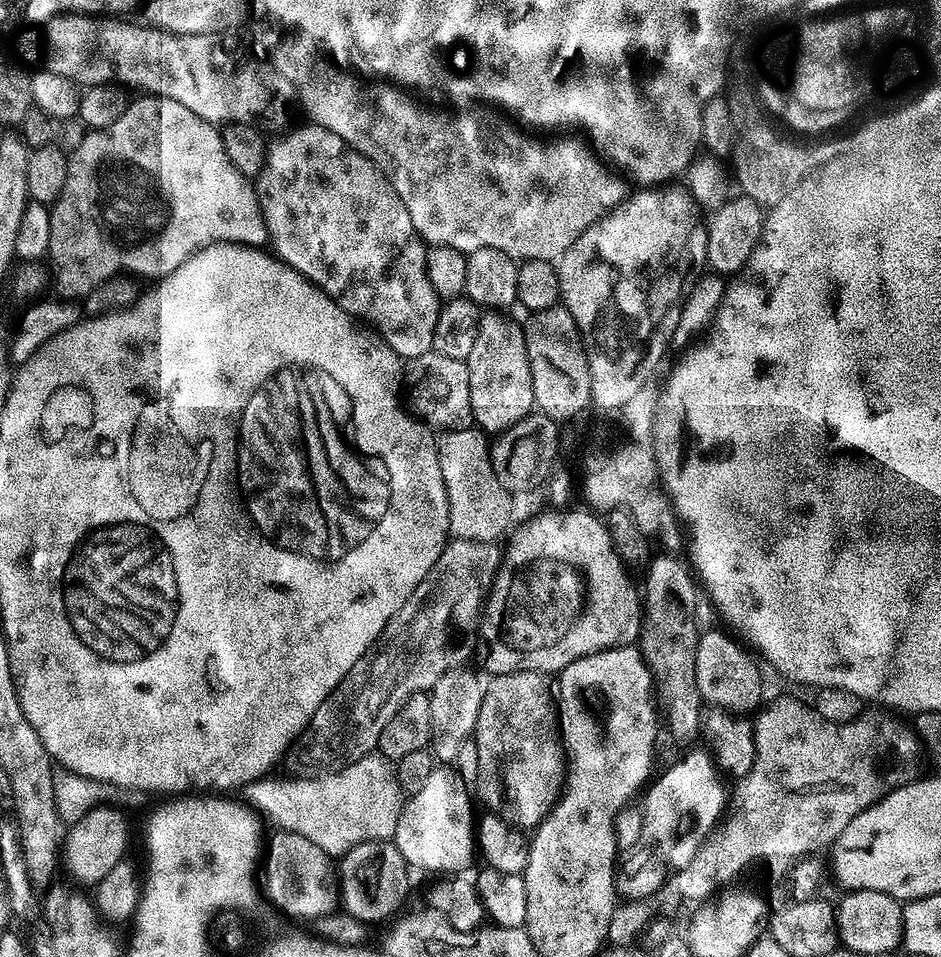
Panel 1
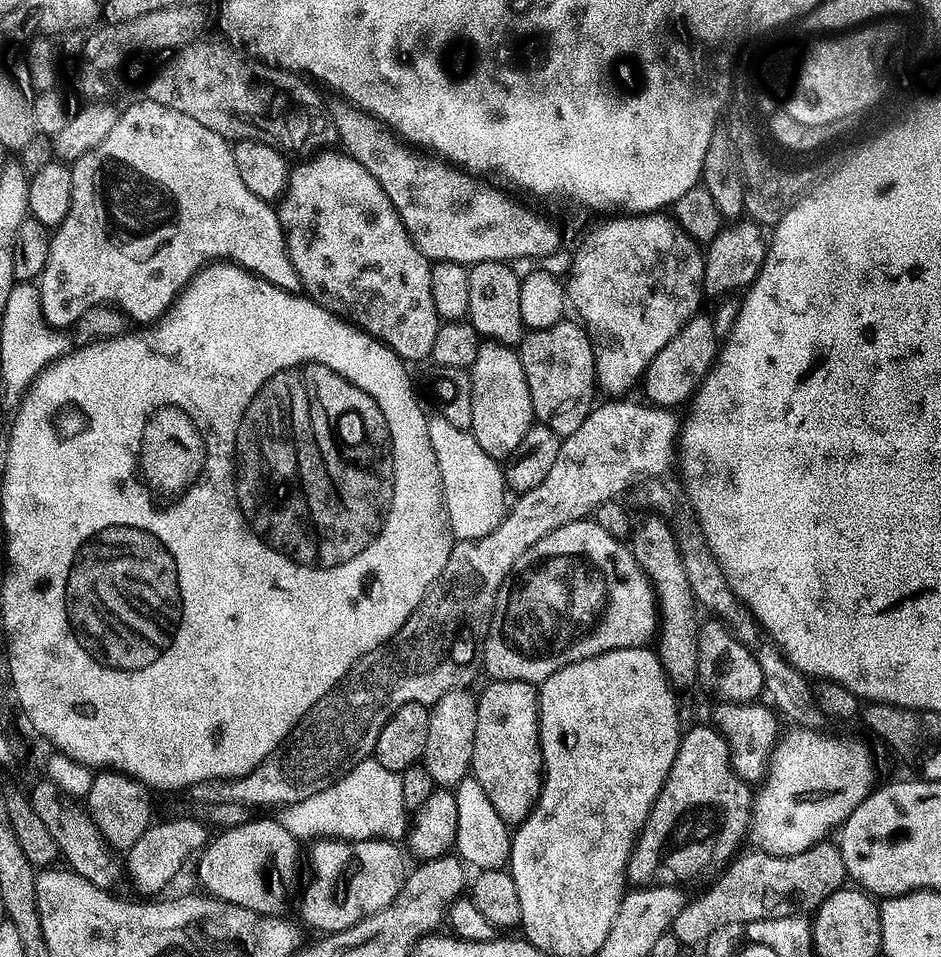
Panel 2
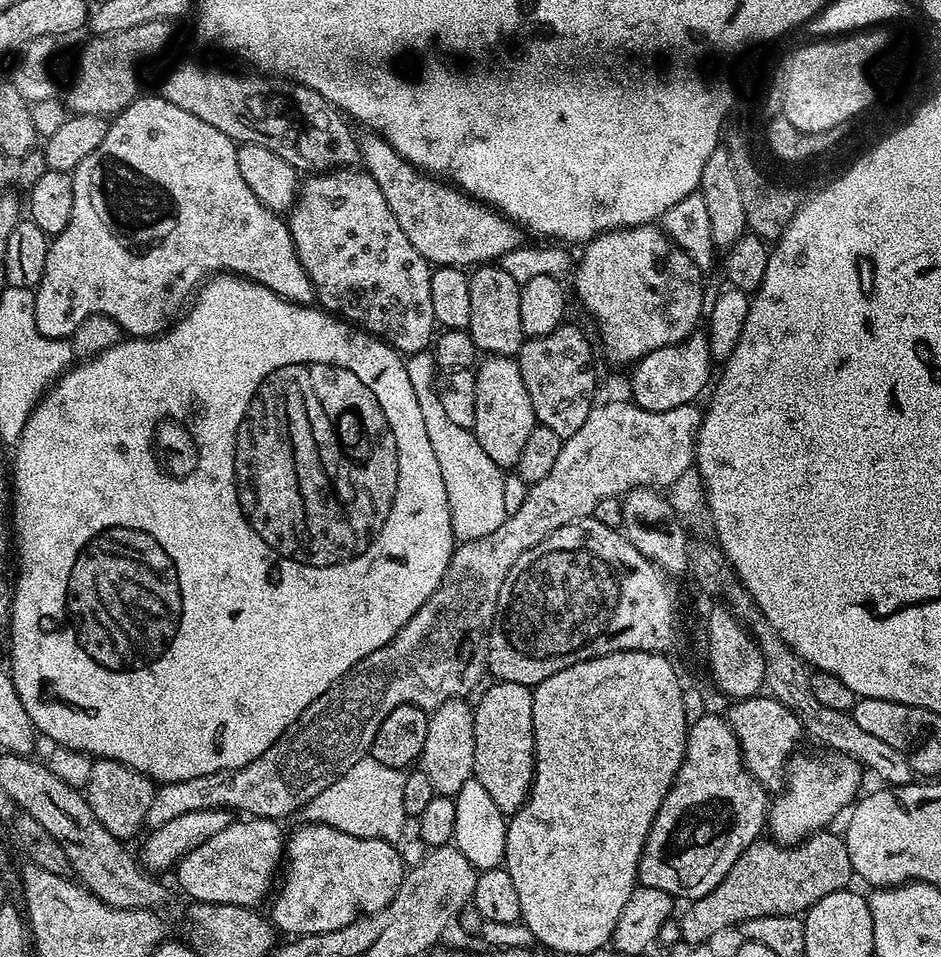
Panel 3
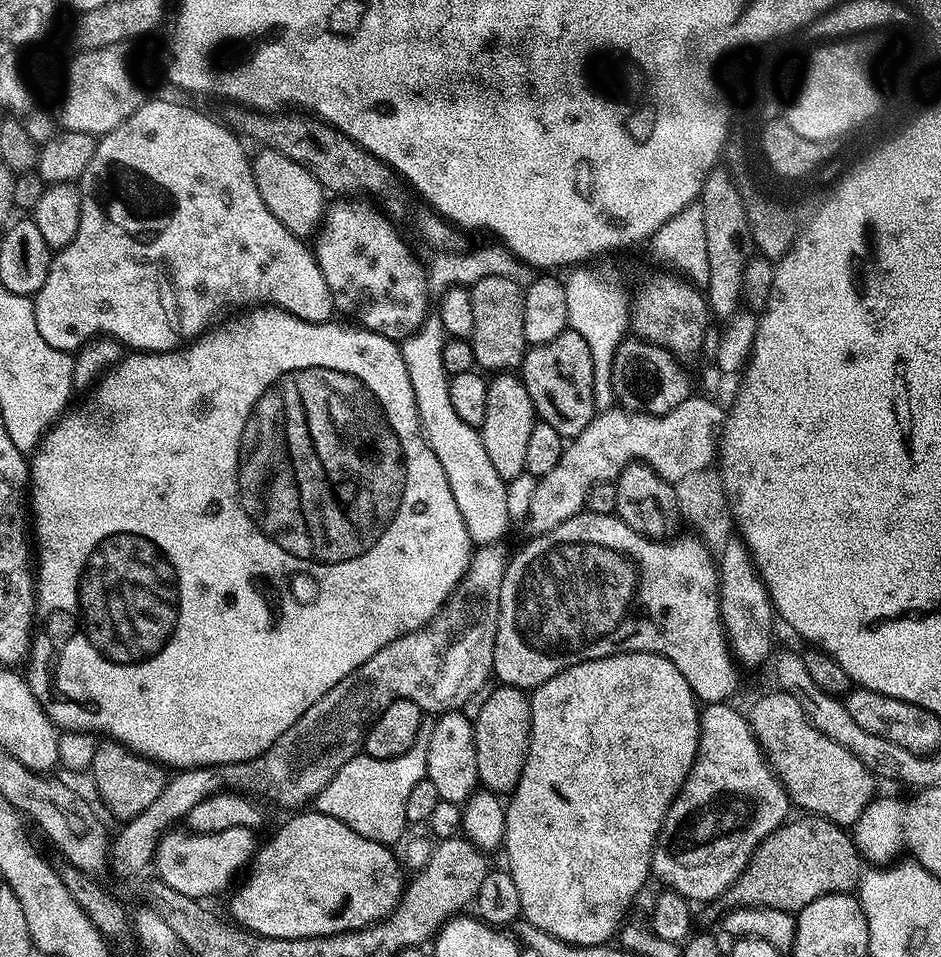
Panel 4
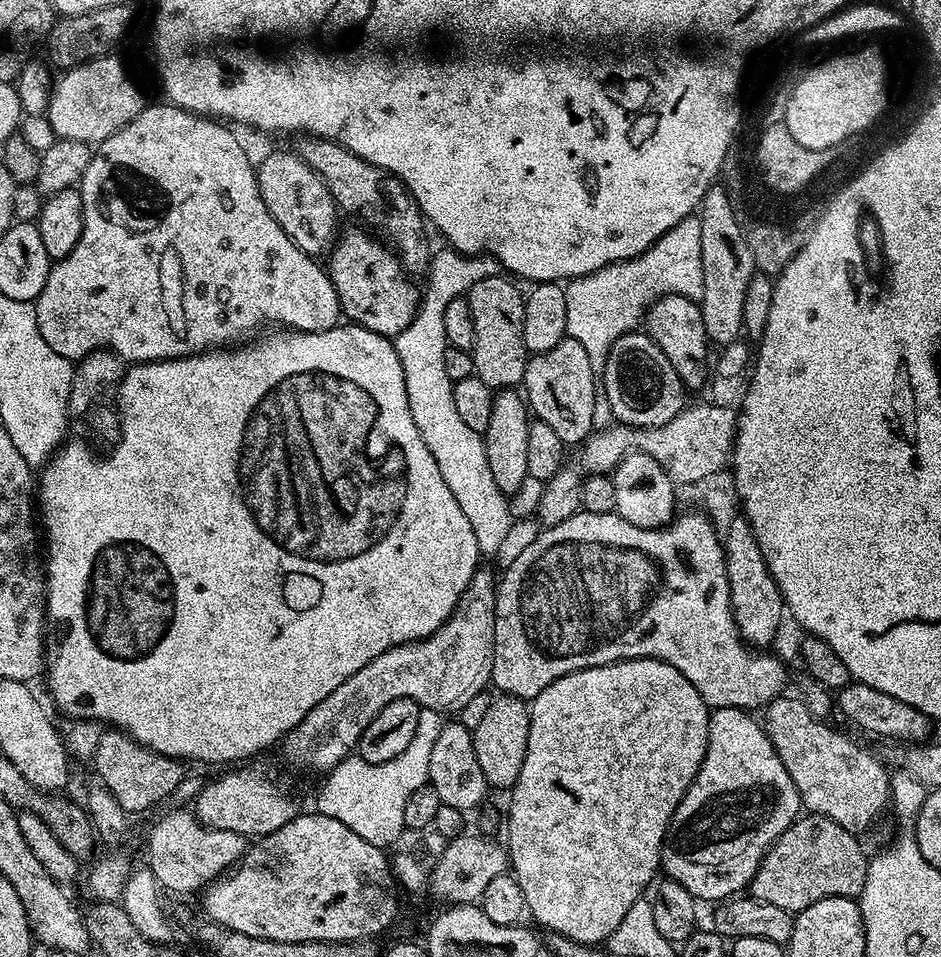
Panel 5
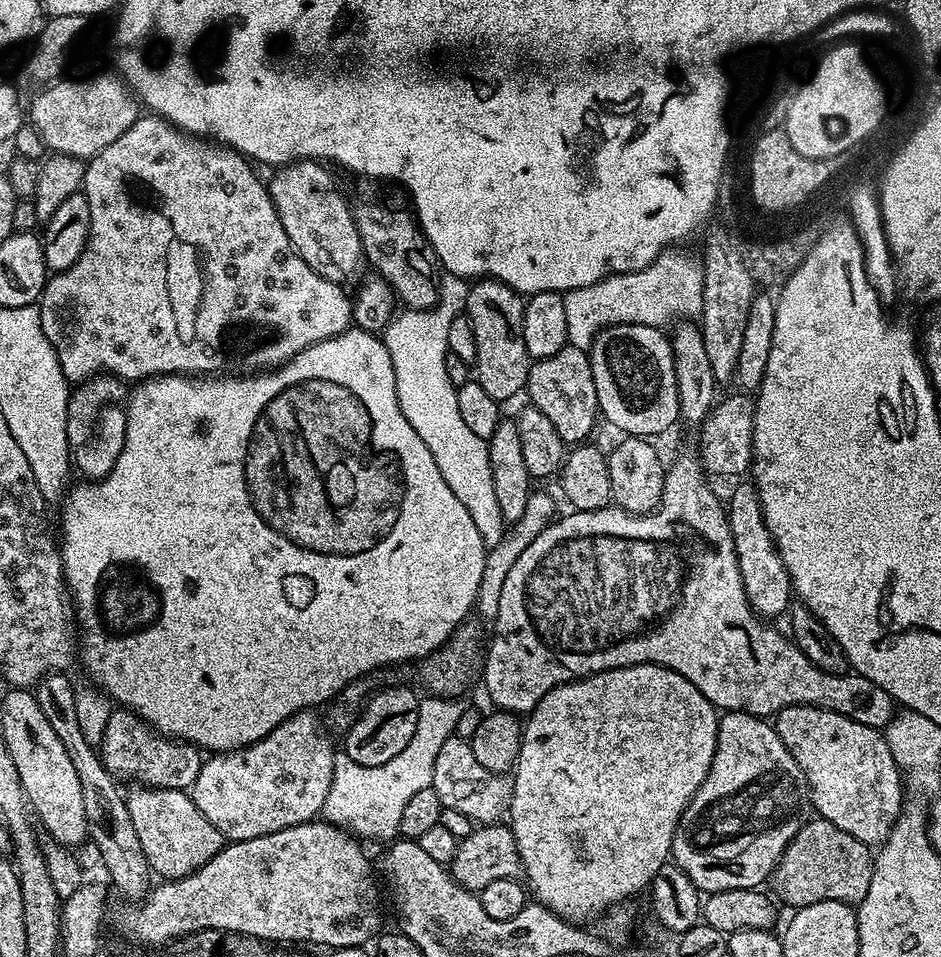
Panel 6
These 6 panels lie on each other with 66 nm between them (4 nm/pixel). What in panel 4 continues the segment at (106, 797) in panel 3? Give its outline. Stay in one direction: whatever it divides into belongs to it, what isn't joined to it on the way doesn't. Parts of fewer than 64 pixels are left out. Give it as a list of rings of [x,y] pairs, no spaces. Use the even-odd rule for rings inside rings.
[[[100,742],[96,745],[90,777],[96,783],[96,792],[101,802],[108,807],[109,814],[117,816],[120,822],[127,822],[142,814],[142,810],[146,810],[146,806],[150,806],[150,802],[162,794],[166,783],[164,772],[161,765],[136,755],[121,744]]]

